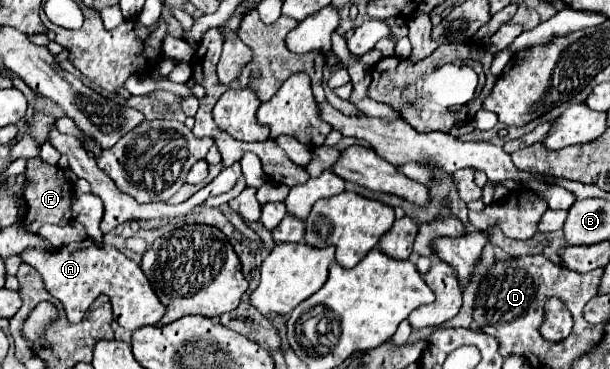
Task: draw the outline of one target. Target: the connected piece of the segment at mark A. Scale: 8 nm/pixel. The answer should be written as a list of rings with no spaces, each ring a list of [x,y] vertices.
[[[83,239],[79,243],[65,245],[53,253],[41,253],[37,249],[27,249],[21,253],[23,261],[35,267],[45,285],[47,291],[61,301],[61,305],[67,311],[67,319],[71,323],[77,323],[83,319],[85,311],[91,307],[91,303],[99,295],[109,295],[113,305],[115,321],[129,331],[135,331],[143,325],[155,325],[155,319],[159,319],[165,311],[161,305],[155,307],[155,291],[145,277],[139,263],[125,257],[121,251],[117,251],[113,245],[107,243],[95,243],[93,239]]]

